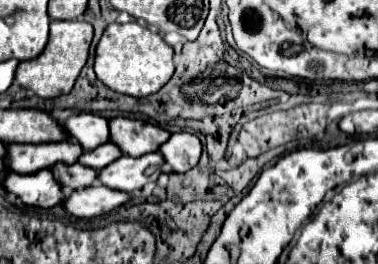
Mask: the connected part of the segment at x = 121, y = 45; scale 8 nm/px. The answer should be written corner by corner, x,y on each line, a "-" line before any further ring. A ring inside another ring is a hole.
137,21
119,25
111,23
95,51
95,75
115,93
131,97
147,97
157,93
173,75
173,49
163,41
163,37

